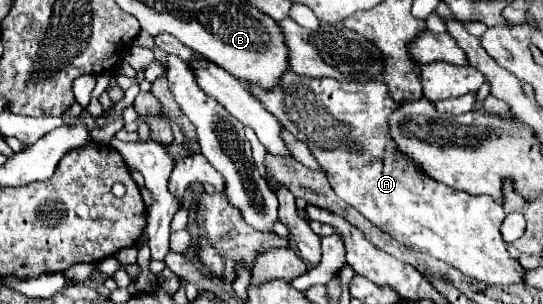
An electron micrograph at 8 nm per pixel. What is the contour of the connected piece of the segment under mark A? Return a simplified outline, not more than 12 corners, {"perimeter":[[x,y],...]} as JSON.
{"perimeter":[[287,70],[251,94],[399,244],[521,284],[505,212],[427,180],[383,82]]}

